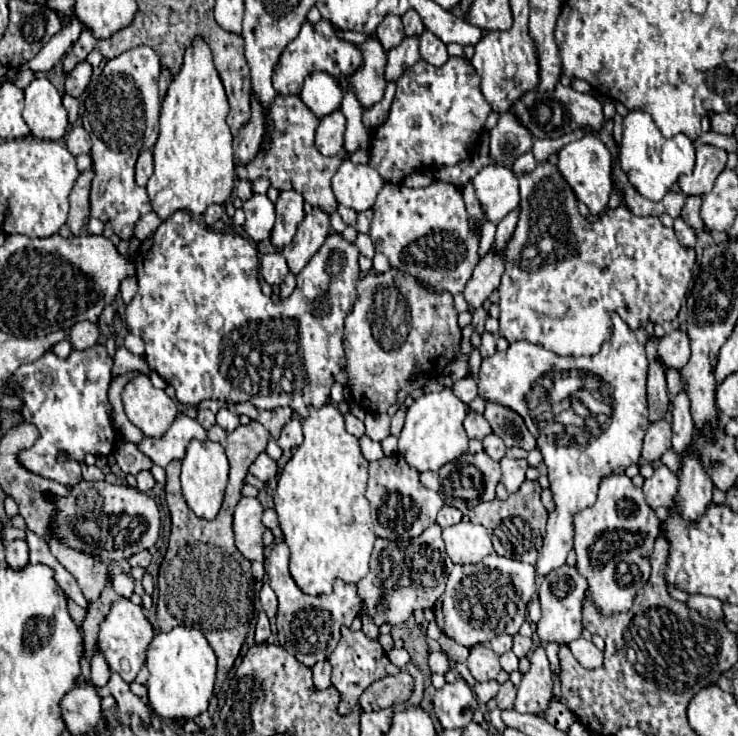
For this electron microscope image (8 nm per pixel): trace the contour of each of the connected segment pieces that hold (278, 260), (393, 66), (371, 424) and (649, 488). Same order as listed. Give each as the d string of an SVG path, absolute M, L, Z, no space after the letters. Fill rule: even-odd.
M274 251L274 253L268 253L268 255L262 257L260 275L264 277L264 281L268 285L280 285L288 273L290 271L288 271L288 265L286 265L286 259L280 251Z
M406 37L398 47L388 51L388 63L386 63L386 81L396 81L410 65L414 65L420 59L418 53L418 37Z
M368 413L366 419L364 419L364 425L366 425L366 435L372 441L382 441L390 435L388 433L390 417L386 413Z
M660 465L654 471L654 475L644 481L642 491L646 495L646 503L652 509L658 509L658 507L668 507L670 509L676 503L678 477L670 469L666 469L666 465Z

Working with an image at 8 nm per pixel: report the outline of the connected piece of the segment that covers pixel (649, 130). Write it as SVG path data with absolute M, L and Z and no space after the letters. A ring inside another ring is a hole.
M630 111L624 117L620 167L628 173L630 183L642 197L650 201L660 201L672 189L672 185L682 173L690 173L694 169L694 141L690 141L682 133L672 139L664 139L660 129L654 125L654 119L646 111Z

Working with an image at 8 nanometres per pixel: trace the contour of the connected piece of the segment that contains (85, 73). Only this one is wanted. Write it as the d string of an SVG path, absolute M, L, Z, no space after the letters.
M82 61L78 63L68 75L66 75L66 93L70 97L80 97L82 91L86 89L86 85L90 83L90 75L92 75L92 67Z

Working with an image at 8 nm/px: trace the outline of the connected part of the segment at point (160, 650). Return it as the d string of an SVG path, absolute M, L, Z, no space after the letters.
M178 625L172 631L158 633L148 645L146 665L150 669L150 679L146 683L150 707L162 719L196 717L208 709L216 679L216 655L200 629Z

